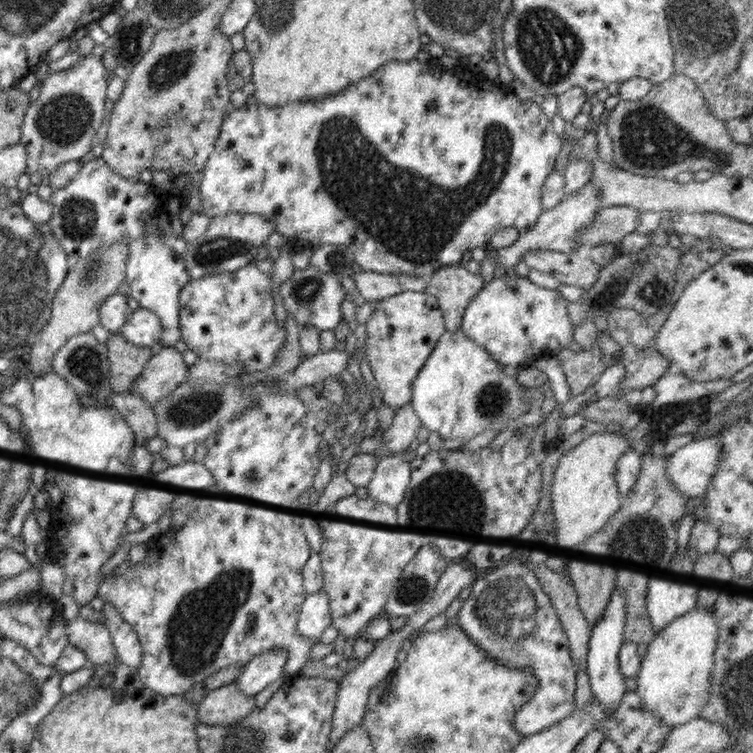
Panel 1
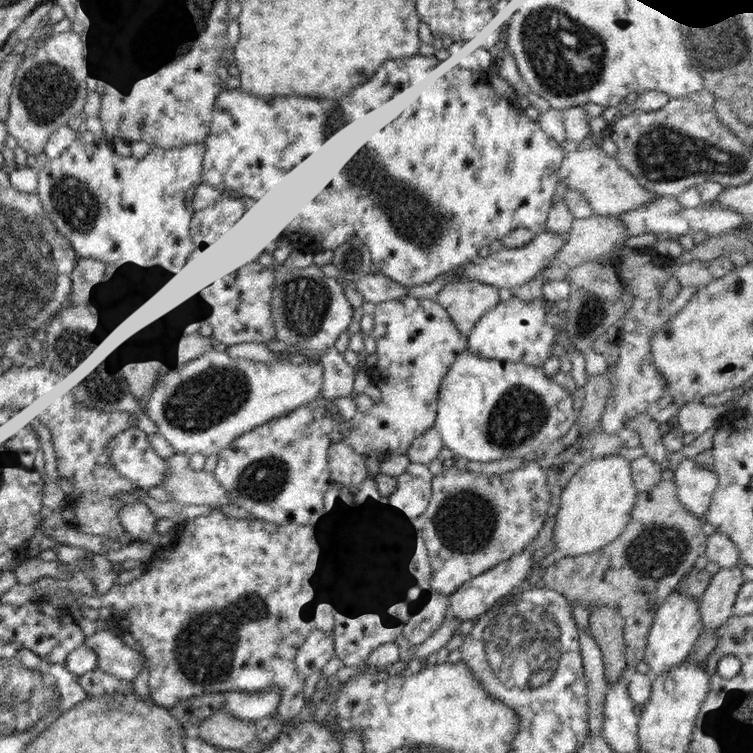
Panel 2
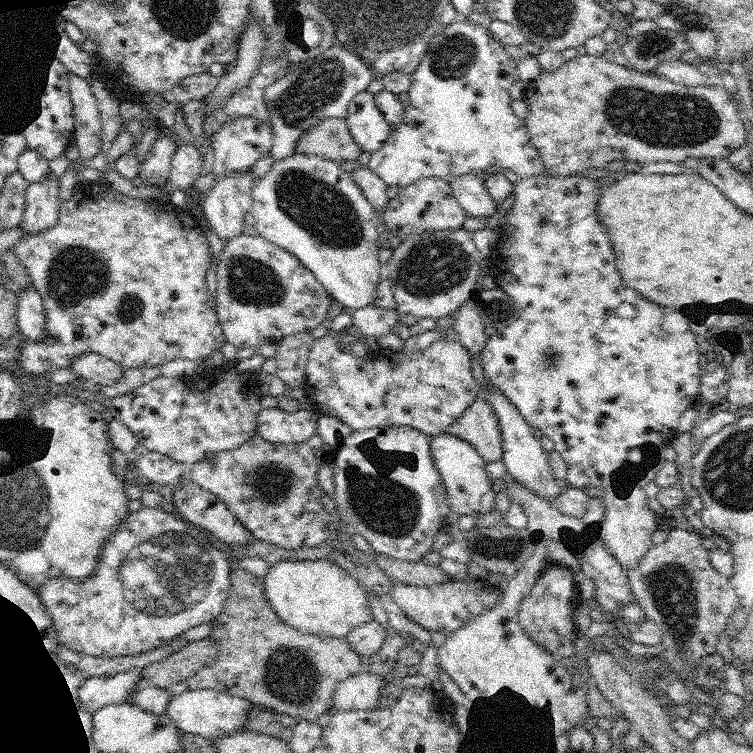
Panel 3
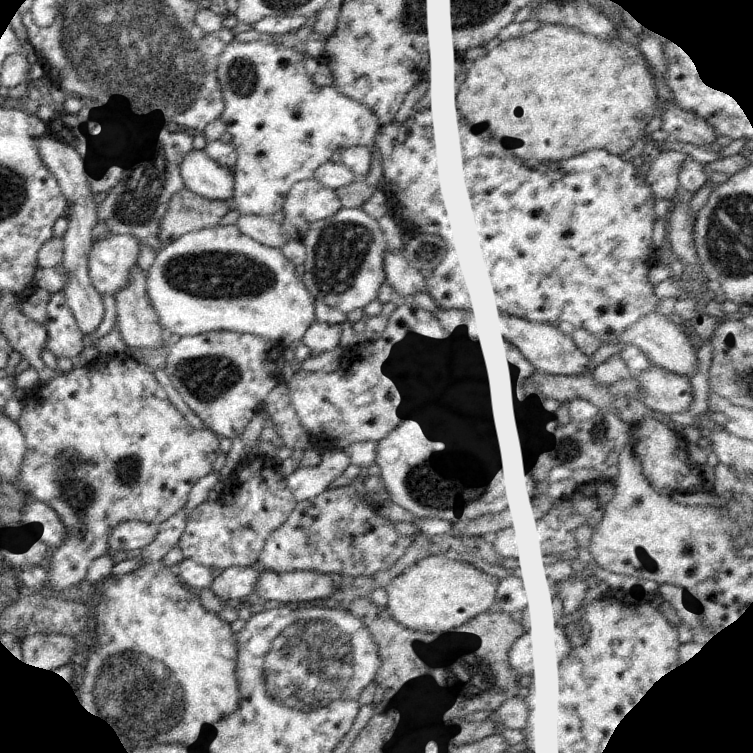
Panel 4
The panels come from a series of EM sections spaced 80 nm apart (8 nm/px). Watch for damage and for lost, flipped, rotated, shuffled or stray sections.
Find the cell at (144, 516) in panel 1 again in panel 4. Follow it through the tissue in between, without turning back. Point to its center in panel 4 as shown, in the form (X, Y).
(86, 303)

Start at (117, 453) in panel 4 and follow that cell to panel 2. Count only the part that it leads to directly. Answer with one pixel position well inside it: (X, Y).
(221, 612)

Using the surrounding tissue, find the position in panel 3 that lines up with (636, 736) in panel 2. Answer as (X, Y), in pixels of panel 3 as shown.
(106, 707)

